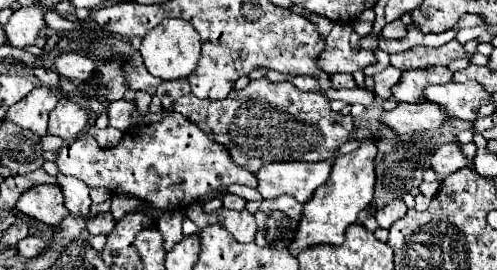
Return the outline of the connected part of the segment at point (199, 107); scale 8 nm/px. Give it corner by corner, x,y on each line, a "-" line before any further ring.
186,78
164,80
156,96
162,108
180,112
202,130
210,132
228,148
234,162
250,172
258,172
268,162
322,162
334,160
340,144
348,140
354,128
352,116
332,112
328,98
318,92
304,92
290,82
268,82
266,78
250,80
244,90
232,90
224,100
202,100
190,90

